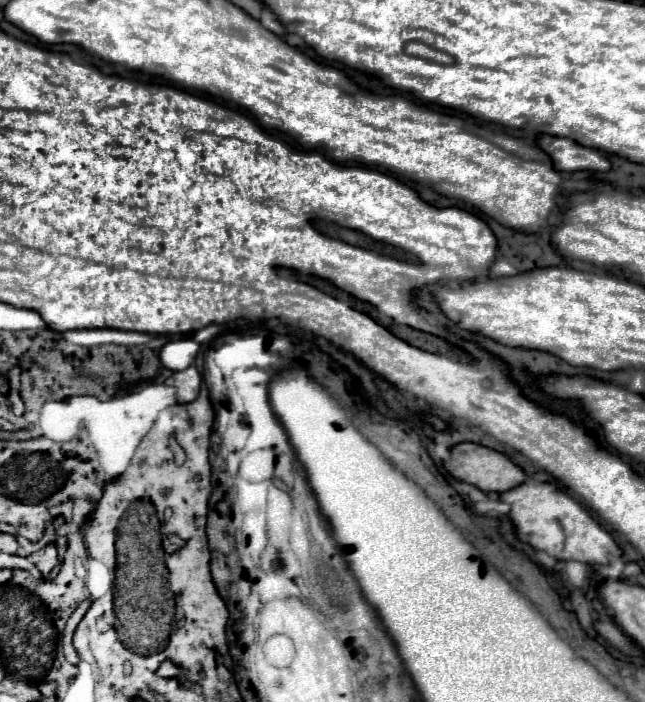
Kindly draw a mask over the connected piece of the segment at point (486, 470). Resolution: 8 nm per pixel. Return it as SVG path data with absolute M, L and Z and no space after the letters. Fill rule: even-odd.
M462 442L462 444L452 446L450 460L444 462L444 468L454 478L468 482L468 484L474 484L482 492L506 492L506 490L510 490L526 480L524 472L512 460L508 460L504 454L490 450L486 446L480 446L480 444L472 444L472 442Z

